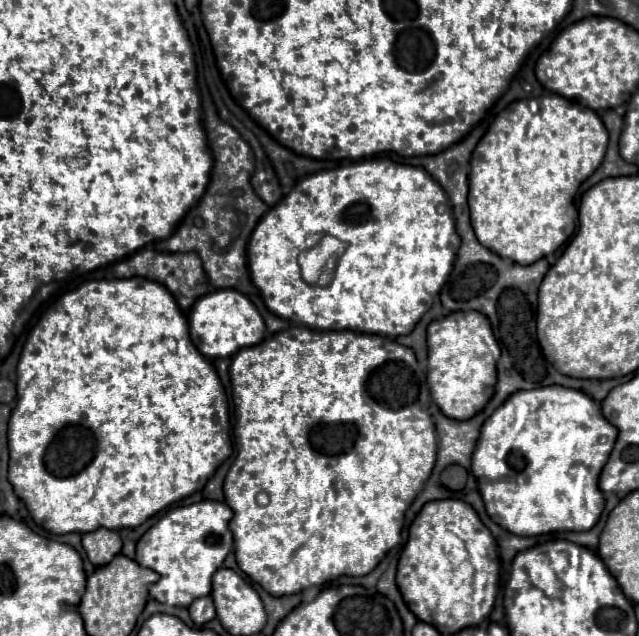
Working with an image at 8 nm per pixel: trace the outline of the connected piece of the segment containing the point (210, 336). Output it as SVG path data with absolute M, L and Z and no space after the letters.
M215 289L197 299L197 305L193 305L189 315L189 327L193 343L209 359L235 355L243 347L261 343L265 335L265 323L257 307L237 289Z

